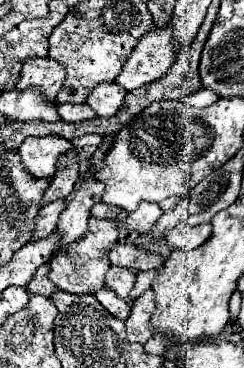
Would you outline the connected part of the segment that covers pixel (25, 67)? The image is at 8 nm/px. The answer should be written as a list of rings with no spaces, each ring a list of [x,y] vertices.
[[[48,56],[46,58],[28,58],[22,64],[16,88],[24,90],[30,86],[38,86],[46,94],[48,102],[54,102],[56,94],[60,92],[60,88],[64,84],[64,74],[66,74],[64,68]]]

